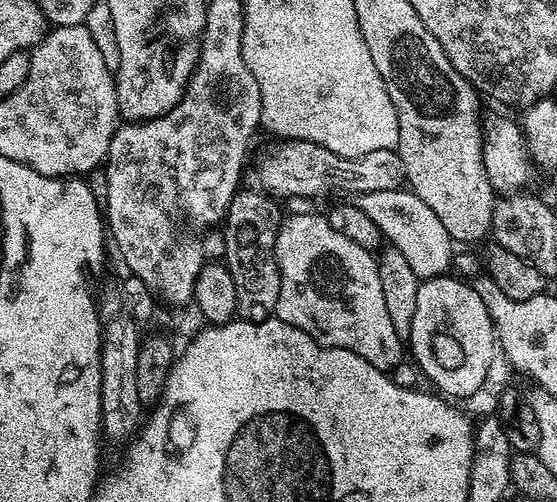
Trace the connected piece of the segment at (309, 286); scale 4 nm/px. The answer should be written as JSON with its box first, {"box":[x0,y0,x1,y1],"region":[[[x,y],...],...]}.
{"box":[274,215,406,373],"region":[[[292,215],[281,222],[274,258],[278,272],[275,318],[302,329],[302,333],[309,335],[321,347],[341,347],[358,353],[358,357],[370,361],[370,365],[385,373],[391,372],[402,362],[406,347],[390,321],[390,313],[386,313],[386,300],[382,298],[382,285],[378,282],[378,269],[373,252],[362,245],[354,245],[354,241],[350,241],[350,237],[342,237],[342,233],[334,233],[327,218]]]}

